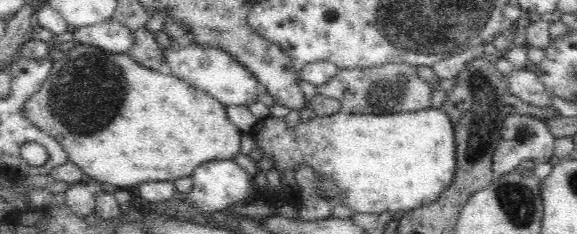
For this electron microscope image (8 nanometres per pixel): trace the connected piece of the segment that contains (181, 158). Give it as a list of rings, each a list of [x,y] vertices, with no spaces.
[[[78,42],[73,48],[67,51],[67,54],[65,54],[63,58],[52,64],[51,71],[41,88],[35,94],[32,94],[31,98],[27,99],[24,106],[24,113],[39,131],[57,140],[57,143],[61,145],[67,153],[68,160],[76,164],[85,174],[86,179],[92,182],[96,188],[136,189],[136,186],[142,182],[175,181],[184,176],[191,176],[191,172],[193,172],[199,164],[203,164],[203,162],[229,160],[239,152],[243,132],[233,126],[233,123],[229,121],[225,111],[226,107],[205,91],[187,84],[184,80],[174,75],[168,75],[161,71],[150,70],[149,68],[143,67],[139,65],[135,59],[129,57],[129,54],[106,52],[102,48]]]

